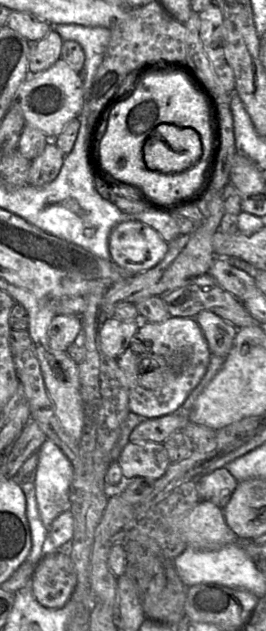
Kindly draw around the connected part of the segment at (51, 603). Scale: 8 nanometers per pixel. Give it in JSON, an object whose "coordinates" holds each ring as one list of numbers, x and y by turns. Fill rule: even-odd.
{"coordinates":[[47,551,36,565,30,587,36,601,47,609,61,609,69,601,76,585,70,557,59,551]]}

